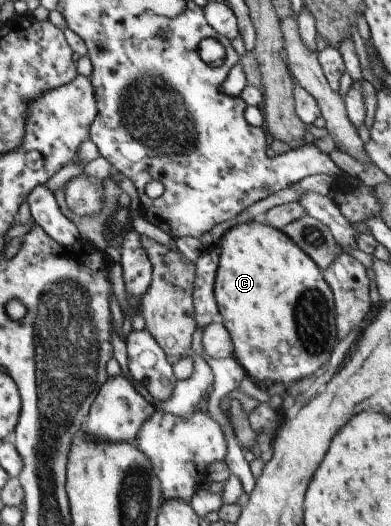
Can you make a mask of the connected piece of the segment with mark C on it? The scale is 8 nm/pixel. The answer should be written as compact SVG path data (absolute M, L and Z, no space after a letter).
M259 218L229 229L219 241L213 244L215 244L218 250L218 266L214 279L214 298L218 309L217 316L229 336L232 345L232 357L242 367L244 374L253 378L257 382L257 386L263 388L269 388L273 385L287 386L290 383L305 378L305 376L309 376L309 374L315 374L317 368L321 368L329 360L329 356L331 356L331 352L333 352L333 348L335 348L337 343L331 290L323 281L319 268L284 233L281 233L279 229L266 226Z

